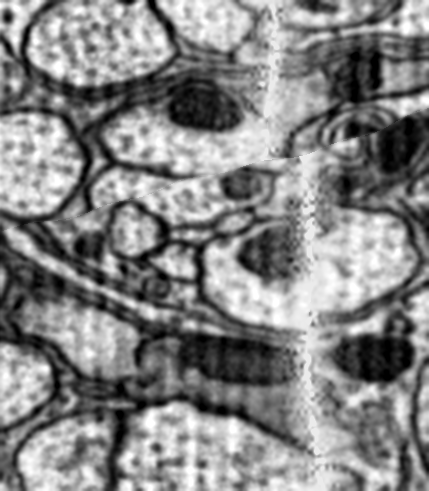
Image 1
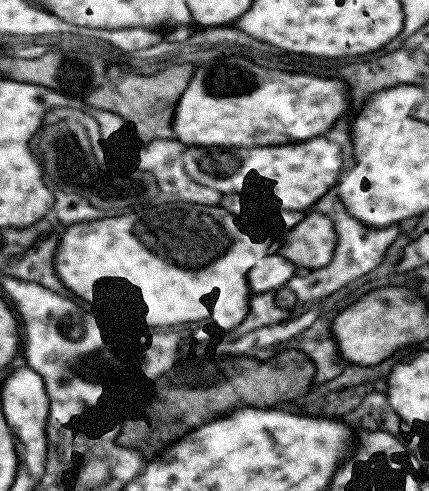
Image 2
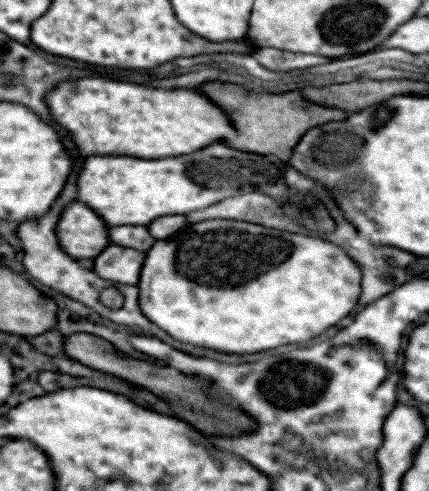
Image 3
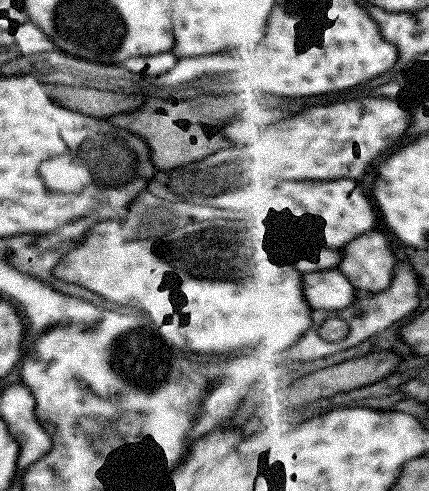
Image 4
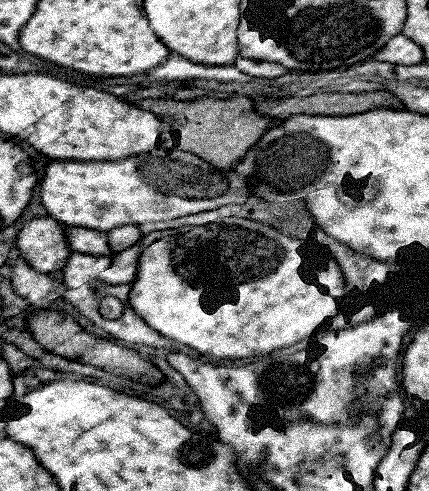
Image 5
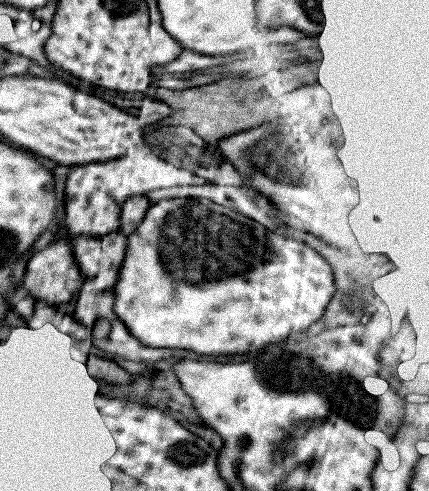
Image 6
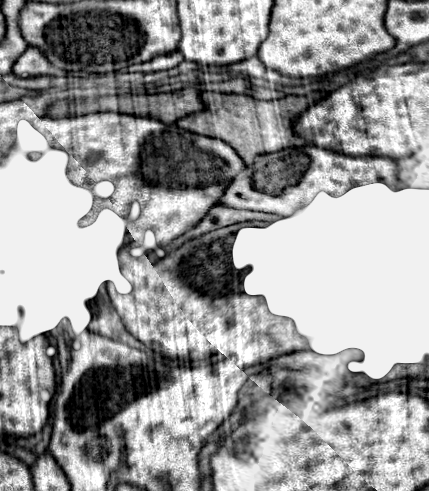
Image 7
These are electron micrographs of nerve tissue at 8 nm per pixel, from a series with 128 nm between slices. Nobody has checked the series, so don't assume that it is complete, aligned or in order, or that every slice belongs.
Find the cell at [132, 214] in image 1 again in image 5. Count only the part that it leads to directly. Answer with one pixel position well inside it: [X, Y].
[41, 243]

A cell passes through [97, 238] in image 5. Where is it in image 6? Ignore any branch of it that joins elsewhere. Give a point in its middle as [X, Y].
[92, 258]

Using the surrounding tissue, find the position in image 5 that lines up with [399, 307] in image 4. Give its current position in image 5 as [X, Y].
[28, 282]

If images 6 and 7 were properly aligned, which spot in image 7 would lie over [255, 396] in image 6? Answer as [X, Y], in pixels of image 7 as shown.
[172, 401]

